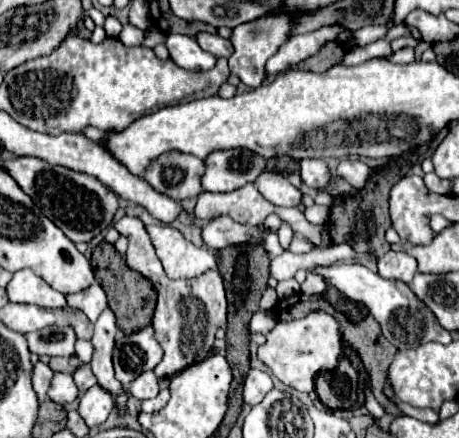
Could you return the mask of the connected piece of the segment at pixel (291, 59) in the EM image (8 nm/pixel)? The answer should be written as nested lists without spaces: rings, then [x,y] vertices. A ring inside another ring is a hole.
[[[339,25],[333,27],[323,27],[317,29],[315,33],[305,33],[305,35],[293,35],[287,43],[279,47],[279,51],[267,61],[265,73],[267,75],[277,75],[287,69],[295,69],[299,61],[315,55],[321,45],[327,41],[335,41],[337,33],[343,31]]]

